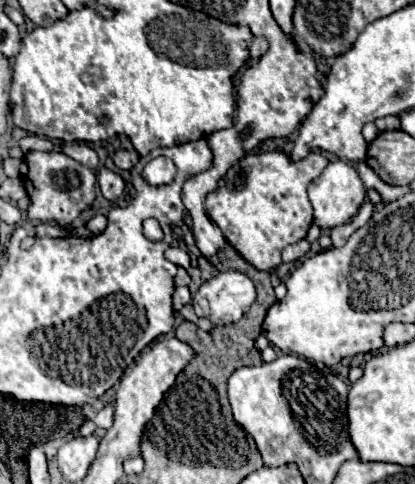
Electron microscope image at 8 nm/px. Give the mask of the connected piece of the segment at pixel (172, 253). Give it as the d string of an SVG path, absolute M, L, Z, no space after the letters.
M174 246L168 248L168 250L166 250L166 258L168 258L170 262L178 264L178 266L184 266L186 270L191 267L188 253L184 250L180 250L180 248L174 248Z

